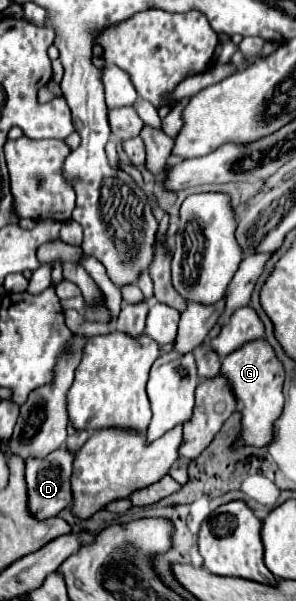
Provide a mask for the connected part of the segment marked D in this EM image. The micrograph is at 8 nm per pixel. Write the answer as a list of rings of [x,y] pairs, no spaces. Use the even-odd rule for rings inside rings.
[[[60,448],[52,454],[48,454],[44,460],[28,460],[26,462],[28,510],[34,518],[48,520],[48,518],[58,516],[64,508],[70,506],[70,502],[72,502],[72,490],[70,490],[72,462],[74,462],[74,454],[70,454],[66,448]]]

